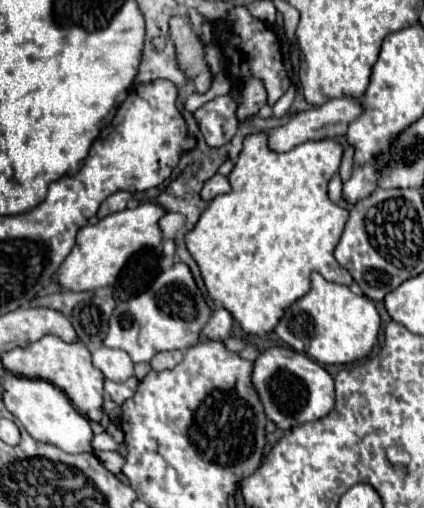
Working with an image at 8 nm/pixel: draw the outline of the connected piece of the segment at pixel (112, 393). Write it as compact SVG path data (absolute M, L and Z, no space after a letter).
M129 378L127 382L111 382L111 380L105 380L105 392L109 394L109 398L115 404L123 404L127 398L131 398L135 394L137 384L139 384L137 378Z

